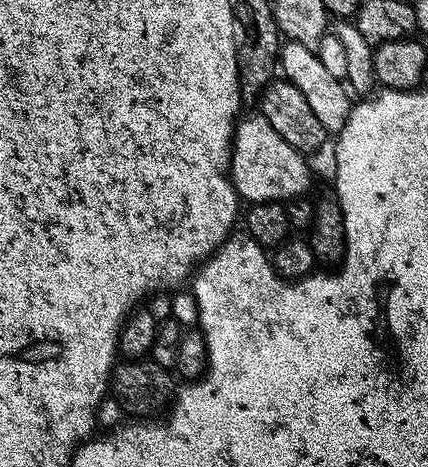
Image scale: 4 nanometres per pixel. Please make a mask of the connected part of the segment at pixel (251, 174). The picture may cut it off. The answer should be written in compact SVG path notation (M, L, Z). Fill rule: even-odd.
M254 113L247 117L239 118L234 129L234 142L230 152L230 178L234 181L234 187L238 190L239 200L247 204L277 203L287 201L298 196L305 196L310 187L310 167L306 164L307 156L296 150L260 113Z

